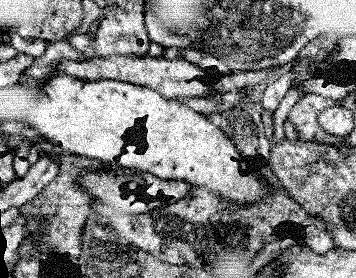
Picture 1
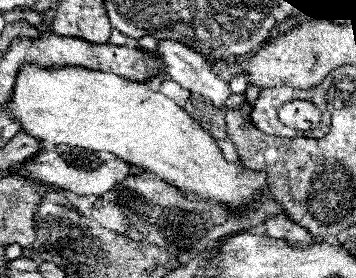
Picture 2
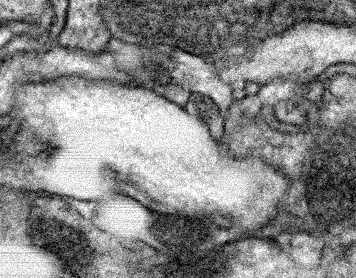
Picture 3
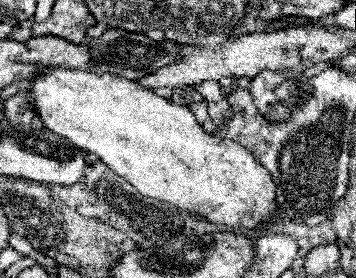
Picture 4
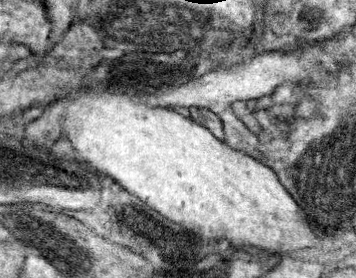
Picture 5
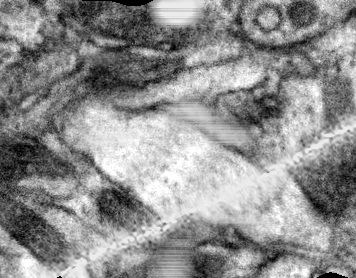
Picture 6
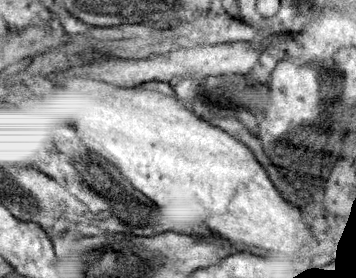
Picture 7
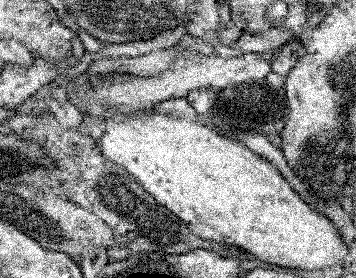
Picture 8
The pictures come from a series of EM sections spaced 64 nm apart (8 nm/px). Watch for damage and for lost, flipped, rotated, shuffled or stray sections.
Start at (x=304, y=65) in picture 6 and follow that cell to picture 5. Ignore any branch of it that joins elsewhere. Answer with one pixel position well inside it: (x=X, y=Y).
(x=322, y=80)

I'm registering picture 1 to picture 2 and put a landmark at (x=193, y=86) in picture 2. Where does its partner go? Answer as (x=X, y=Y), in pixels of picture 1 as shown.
(x=227, y=99)

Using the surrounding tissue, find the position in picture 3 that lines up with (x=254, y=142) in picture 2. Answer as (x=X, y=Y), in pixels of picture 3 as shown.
(x=250, y=139)

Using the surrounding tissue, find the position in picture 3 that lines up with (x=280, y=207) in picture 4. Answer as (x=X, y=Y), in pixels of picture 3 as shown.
(x=302, y=213)

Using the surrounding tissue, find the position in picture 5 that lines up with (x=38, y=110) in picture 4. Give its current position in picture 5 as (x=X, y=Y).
(x=57, y=138)

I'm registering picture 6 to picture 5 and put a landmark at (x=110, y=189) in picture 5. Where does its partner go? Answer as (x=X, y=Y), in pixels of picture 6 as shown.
(x=93, y=177)

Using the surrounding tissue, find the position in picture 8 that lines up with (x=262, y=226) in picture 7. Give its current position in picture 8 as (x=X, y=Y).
(x=288, y=238)

